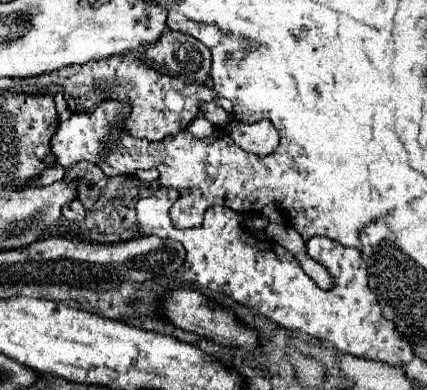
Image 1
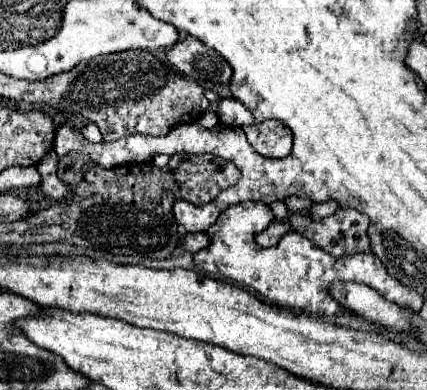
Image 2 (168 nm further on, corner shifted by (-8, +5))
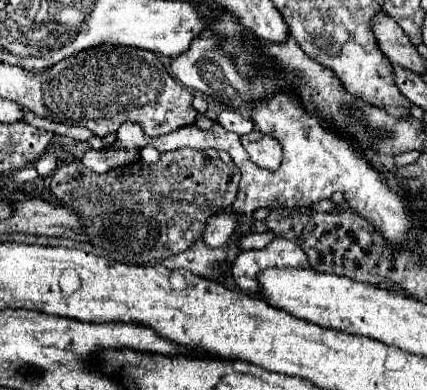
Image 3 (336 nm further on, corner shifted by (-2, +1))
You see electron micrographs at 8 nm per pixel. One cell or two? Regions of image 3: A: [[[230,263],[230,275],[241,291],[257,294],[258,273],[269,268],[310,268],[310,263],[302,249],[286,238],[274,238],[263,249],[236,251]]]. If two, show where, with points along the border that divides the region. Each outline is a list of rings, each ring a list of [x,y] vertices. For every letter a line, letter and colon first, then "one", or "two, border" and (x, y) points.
A: one

